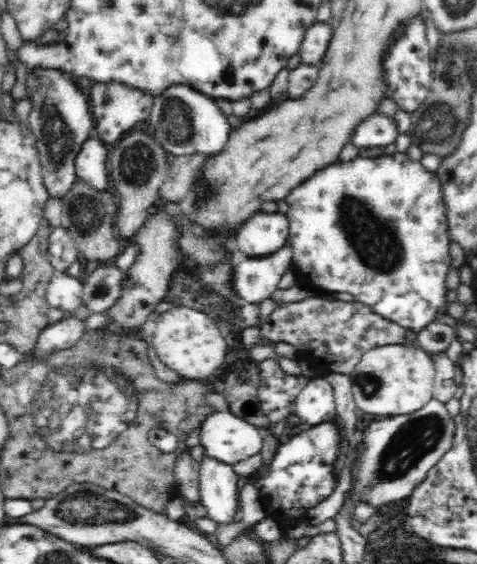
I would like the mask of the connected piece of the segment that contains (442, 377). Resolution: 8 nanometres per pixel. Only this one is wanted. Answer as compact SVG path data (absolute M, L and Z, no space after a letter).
M447 351L431 353L430 357L433 359L436 370L432 398L442 403L449 402L455 398L455 392L457 392L457 383L455 383L457 365L447 356Z

